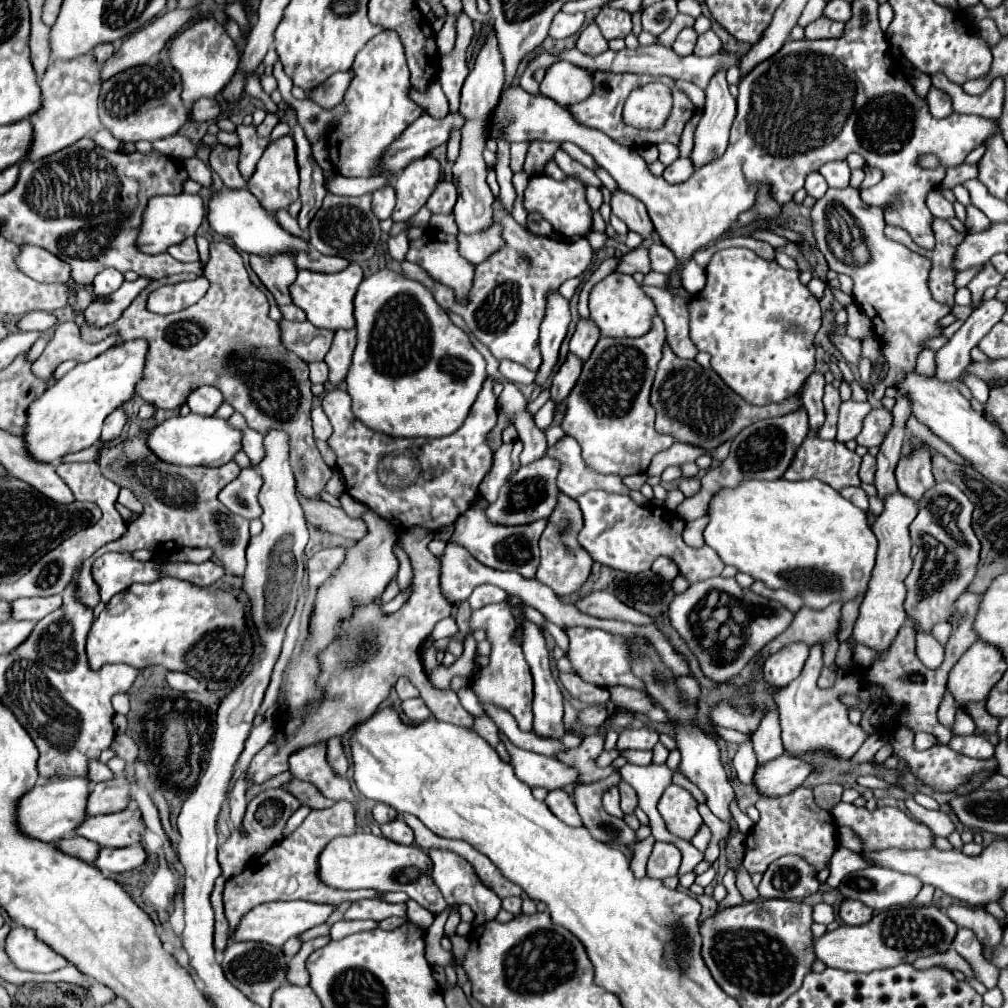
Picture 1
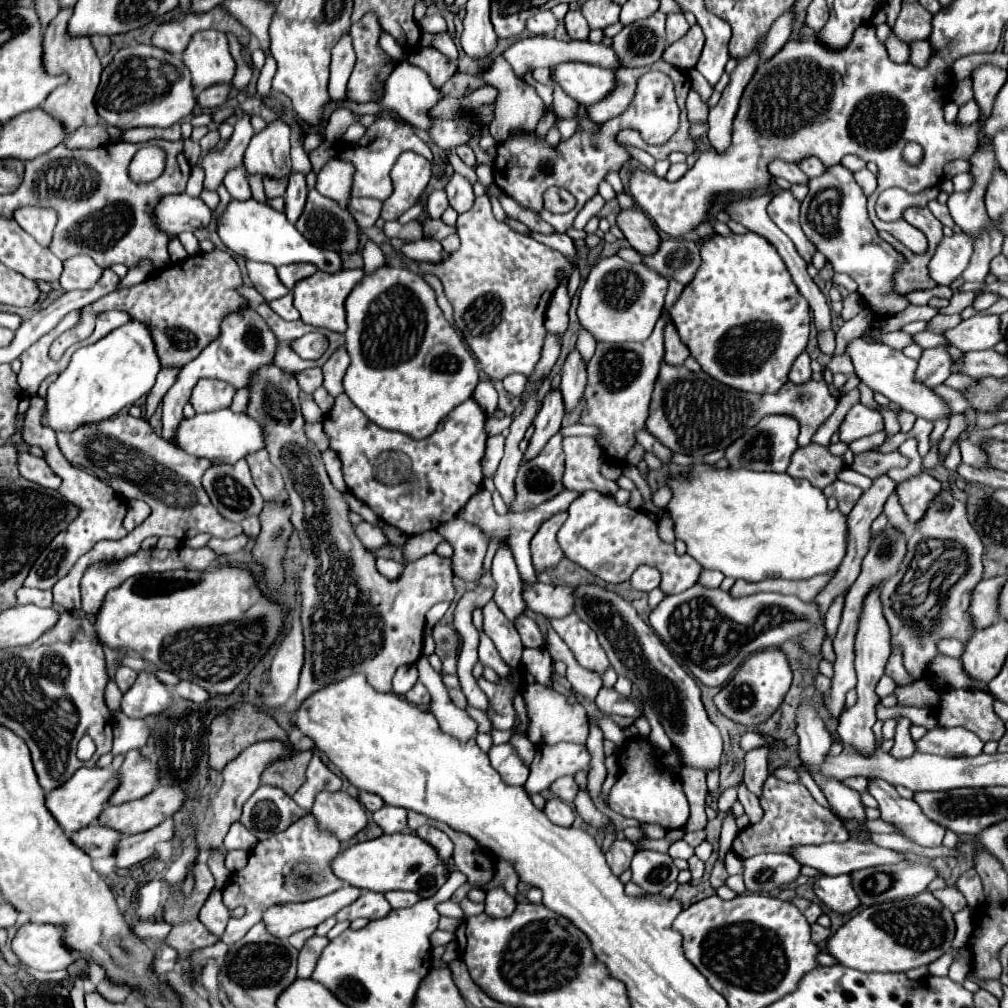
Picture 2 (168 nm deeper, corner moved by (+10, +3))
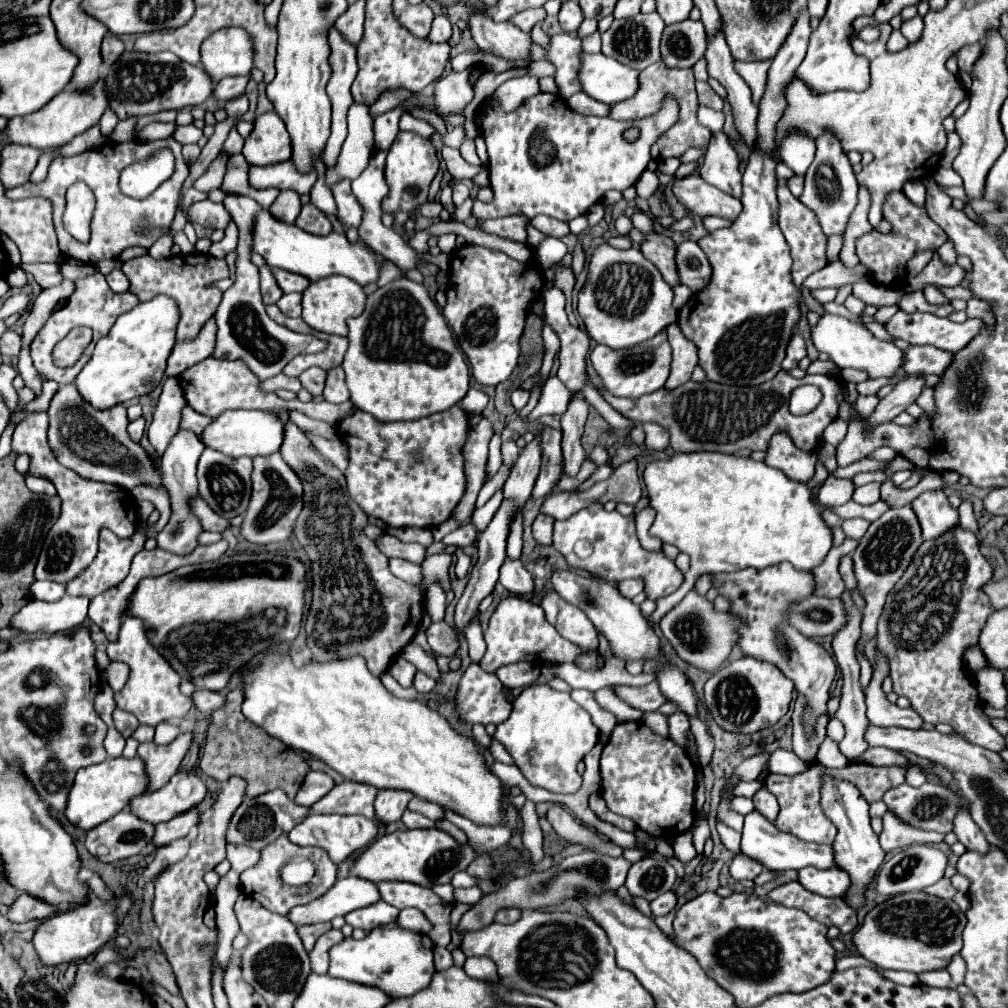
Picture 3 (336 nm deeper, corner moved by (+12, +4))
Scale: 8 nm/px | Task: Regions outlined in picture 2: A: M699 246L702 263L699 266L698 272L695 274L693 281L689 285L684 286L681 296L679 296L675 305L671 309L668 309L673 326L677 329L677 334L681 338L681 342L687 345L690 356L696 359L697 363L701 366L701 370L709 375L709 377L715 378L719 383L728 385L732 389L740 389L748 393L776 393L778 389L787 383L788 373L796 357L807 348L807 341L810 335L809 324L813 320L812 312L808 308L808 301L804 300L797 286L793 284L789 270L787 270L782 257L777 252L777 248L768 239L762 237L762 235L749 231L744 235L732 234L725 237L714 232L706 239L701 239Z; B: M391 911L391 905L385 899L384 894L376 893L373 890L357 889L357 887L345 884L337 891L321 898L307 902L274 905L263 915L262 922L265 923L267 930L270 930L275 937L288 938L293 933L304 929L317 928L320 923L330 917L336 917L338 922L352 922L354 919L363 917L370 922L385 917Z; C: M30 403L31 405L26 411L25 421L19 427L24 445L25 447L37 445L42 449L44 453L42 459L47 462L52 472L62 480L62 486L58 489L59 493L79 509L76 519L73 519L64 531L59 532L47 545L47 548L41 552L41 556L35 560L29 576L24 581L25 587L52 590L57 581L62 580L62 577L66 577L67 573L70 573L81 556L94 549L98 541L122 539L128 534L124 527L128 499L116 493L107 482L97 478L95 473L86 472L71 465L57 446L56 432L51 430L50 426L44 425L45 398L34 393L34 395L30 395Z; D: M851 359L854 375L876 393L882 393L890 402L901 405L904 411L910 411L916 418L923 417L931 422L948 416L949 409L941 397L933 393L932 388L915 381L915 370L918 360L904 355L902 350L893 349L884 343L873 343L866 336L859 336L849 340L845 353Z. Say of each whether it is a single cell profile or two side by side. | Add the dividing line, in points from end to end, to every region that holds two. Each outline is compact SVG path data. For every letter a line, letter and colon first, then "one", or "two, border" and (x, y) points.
A: one
B: two, border (364, 890), (353, 902), (341, 908), (333, 916)
C: one
D: one

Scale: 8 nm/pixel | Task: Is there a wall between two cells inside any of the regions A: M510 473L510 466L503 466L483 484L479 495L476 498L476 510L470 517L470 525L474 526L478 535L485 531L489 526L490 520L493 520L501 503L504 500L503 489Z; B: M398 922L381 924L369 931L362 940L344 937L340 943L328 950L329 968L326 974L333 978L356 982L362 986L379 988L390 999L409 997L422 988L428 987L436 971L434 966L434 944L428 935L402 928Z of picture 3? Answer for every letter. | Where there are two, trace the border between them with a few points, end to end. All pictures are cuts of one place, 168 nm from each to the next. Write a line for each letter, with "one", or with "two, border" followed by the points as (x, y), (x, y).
A: two, border (501, 489), (481, 507), (476, 508)
B: one

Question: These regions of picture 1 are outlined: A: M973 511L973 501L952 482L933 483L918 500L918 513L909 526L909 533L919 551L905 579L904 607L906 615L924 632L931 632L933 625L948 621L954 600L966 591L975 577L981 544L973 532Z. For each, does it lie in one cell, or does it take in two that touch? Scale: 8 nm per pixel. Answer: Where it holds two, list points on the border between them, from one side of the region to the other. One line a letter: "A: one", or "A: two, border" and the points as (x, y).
A: one

